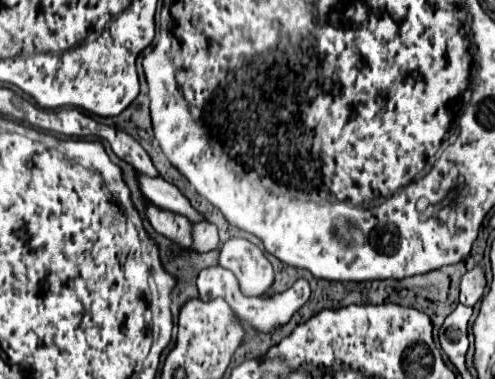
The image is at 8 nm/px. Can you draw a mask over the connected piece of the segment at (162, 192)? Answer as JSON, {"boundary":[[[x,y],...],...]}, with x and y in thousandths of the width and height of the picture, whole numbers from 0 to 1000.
{"boundary":[[[277,454],[277,485],[281,485],[281,501],[289,507],[289,517],[301,522],[313,544],[370,565],[386,586],[410,580],[410,570],[382,538],[382,528],[374,528],[374,517],[354,491],[345,491],[337,475],[305,470],[289,454]]]}

